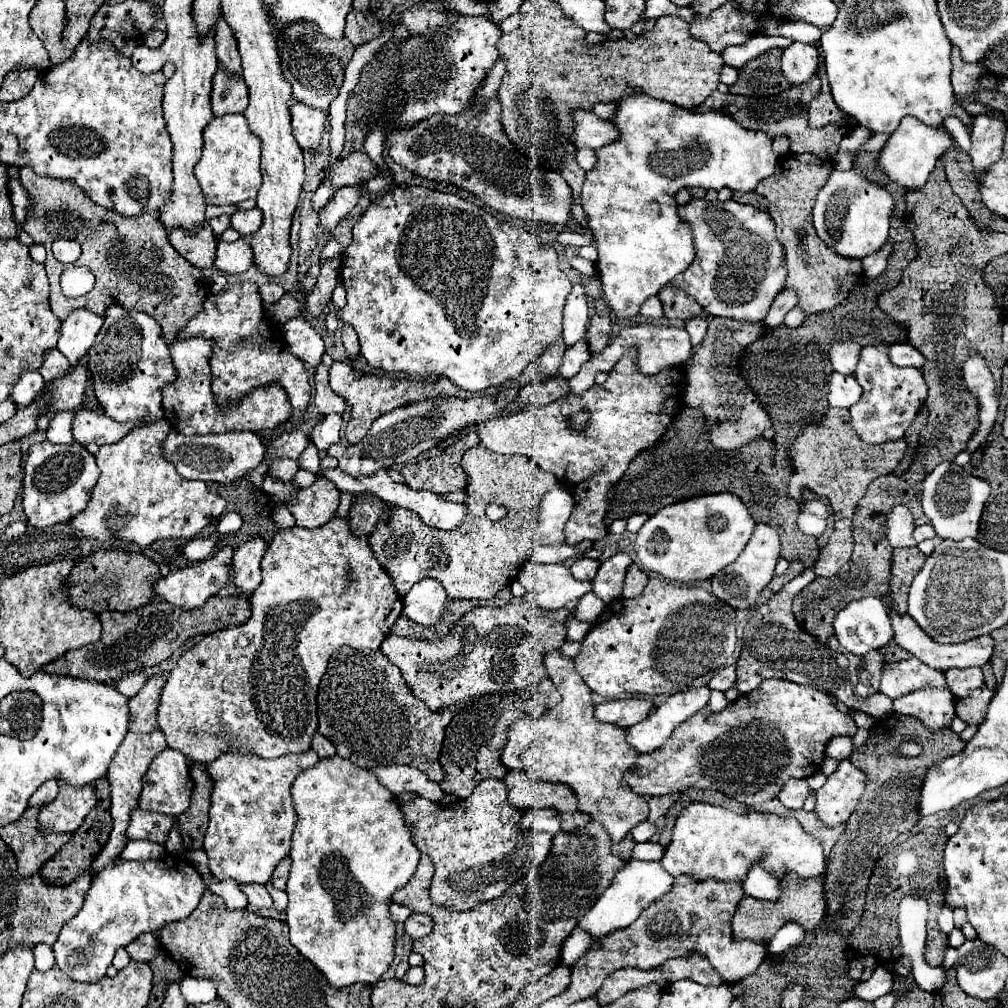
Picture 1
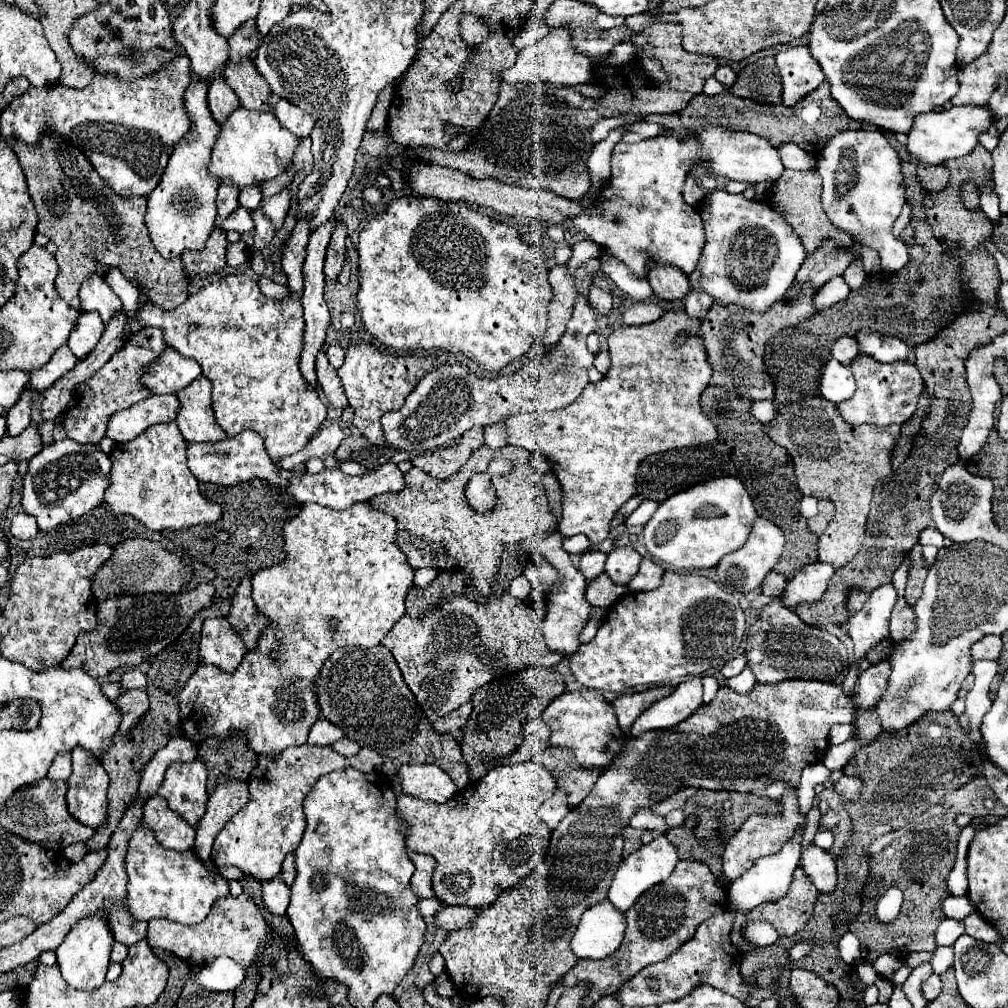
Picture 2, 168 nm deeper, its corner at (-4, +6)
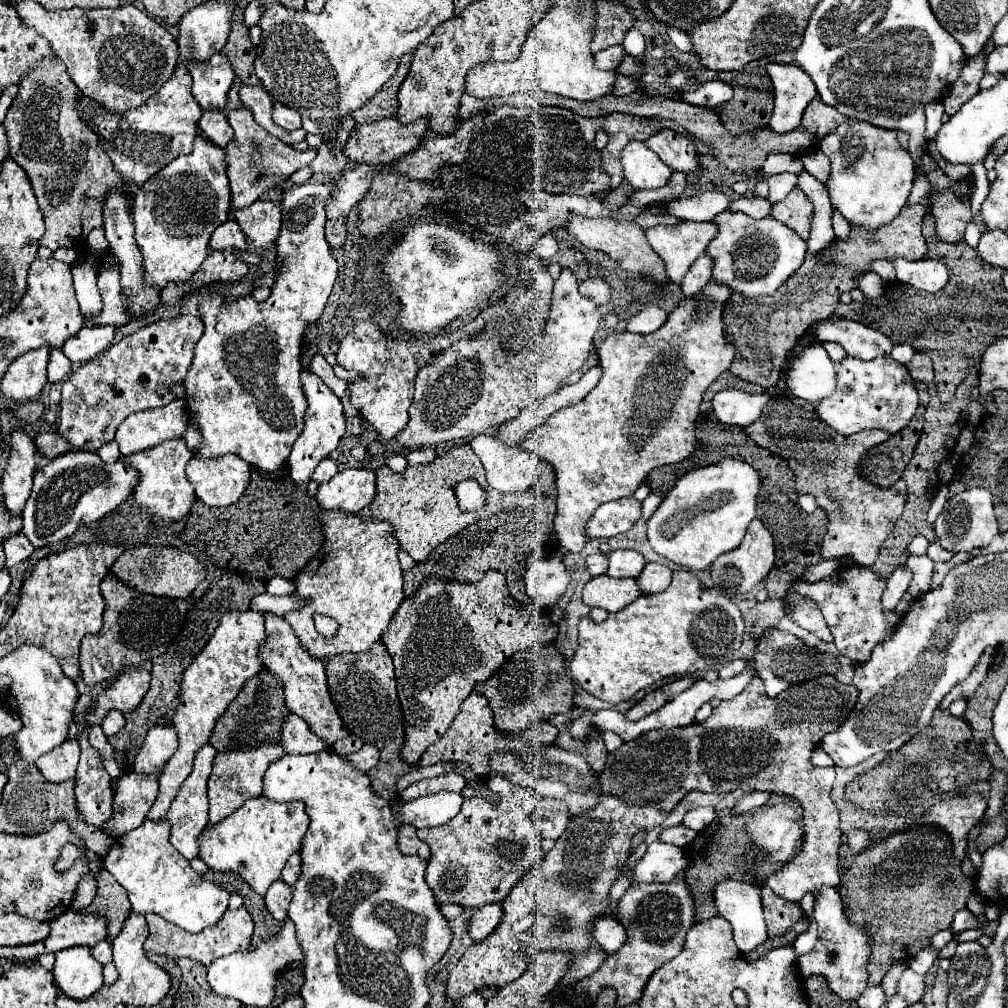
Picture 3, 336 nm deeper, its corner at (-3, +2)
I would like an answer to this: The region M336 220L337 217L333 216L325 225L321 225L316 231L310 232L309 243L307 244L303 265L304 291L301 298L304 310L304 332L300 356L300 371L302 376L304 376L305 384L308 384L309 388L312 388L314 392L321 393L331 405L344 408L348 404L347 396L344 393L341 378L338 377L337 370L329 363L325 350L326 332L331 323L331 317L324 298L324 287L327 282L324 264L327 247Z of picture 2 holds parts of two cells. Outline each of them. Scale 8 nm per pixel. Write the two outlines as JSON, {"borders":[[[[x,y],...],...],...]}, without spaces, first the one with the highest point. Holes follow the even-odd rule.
{"borders":[[[[333,216],[325,225],[321,225],[316,231],[310,232],[309,243],[303,265],[304,291],[302,292],[302,306],[304,310],[304,332],[303,347],[300,356],[300,371],[304,376],[305,384],[312,388],[314,392],[319,392],[316,375],[316,358],[320,350],[325,349],[326,332],[331,323],[330,311],[324,298],[324,287],[326,285],[326,275],[324,264],[326,251],[331,239],[333,226],[337,217]]],[[[325,349],[319,351],[315,369],[319,393],[335,407],[347,406],[347,396],[344,393],[341,378],[338,377],[337,370],[329,363]]]]}

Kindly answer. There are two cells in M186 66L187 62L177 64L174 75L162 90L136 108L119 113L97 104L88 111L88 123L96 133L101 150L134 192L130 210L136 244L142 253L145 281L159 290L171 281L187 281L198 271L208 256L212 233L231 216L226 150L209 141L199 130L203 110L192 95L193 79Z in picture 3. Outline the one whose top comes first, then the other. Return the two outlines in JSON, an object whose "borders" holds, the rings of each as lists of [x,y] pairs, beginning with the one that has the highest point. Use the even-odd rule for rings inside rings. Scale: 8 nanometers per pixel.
{"borders":[[[[187,62],[177,64],[174,75],[161,91],[129,111],[110,111],[101,104],[89,107],[88,123],[96,133],[101,150],[130,188],[144,185],[176,157],[192,152],[203,110],[192,95],[193,79],[186,66]]],[[[199,131],[190,154],[179,155],[144,185],[132,187],[131,218],[149,285],[161,290],[171,281],[187,281],[208,256],[212,233],[231,216],[226,169],[225,147],[212,143]]]]}

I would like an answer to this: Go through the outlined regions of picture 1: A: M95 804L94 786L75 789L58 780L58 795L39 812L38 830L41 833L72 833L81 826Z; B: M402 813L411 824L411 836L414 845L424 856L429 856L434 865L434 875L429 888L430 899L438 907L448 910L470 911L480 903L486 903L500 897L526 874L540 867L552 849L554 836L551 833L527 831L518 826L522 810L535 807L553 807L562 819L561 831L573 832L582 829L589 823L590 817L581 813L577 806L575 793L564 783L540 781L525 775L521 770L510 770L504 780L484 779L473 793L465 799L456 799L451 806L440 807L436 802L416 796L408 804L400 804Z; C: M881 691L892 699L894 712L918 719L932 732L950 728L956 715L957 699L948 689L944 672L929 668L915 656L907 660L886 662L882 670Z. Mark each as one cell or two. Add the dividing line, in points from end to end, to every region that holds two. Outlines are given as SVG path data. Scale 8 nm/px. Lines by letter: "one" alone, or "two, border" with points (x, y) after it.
A: one
B: two, border (504, 780), (503, 782), (507, 787), (507, 800), (520, 811)
C: two, border (947, 688), (921, 688), (896, 696), (892, 700)

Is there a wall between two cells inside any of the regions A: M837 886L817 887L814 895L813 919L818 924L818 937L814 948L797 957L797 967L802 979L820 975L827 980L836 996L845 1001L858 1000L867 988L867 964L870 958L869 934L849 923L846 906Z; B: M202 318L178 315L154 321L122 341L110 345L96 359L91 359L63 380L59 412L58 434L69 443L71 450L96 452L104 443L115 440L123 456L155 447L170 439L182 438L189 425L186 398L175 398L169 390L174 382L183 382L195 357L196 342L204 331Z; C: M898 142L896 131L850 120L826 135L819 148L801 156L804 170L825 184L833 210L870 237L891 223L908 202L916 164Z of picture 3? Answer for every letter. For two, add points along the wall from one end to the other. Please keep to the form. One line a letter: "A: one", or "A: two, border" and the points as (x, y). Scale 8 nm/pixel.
A: one
B: two, border (174, 399), (161, 406), (137, 410), (128, 414), (117, 425), (114, 431), (115, 439)
C: two, border (818, 149), (827, 157), (829, 162), (825, 183)

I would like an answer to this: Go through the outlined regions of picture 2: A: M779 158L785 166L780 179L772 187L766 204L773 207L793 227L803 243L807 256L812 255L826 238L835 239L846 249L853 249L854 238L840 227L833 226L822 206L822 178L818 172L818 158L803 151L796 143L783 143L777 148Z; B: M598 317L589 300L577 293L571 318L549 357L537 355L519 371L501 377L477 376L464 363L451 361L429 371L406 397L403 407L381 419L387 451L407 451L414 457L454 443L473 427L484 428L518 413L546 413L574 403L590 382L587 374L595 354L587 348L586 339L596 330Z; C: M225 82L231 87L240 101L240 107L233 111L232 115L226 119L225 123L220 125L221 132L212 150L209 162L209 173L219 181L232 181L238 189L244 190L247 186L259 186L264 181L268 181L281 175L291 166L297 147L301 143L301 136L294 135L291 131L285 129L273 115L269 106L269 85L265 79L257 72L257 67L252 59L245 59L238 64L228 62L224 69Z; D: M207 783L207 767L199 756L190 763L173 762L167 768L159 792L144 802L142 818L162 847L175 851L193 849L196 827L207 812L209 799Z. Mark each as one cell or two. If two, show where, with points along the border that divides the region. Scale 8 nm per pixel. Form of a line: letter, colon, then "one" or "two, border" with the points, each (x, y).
A: two, border (786, 168), (802, 171), (817, 170)
B: one
C: two, border (240, 107), (255, 110), (270, 111)
D: two, border (155, 794), (162, 796), (167, 805), (195, 829)

